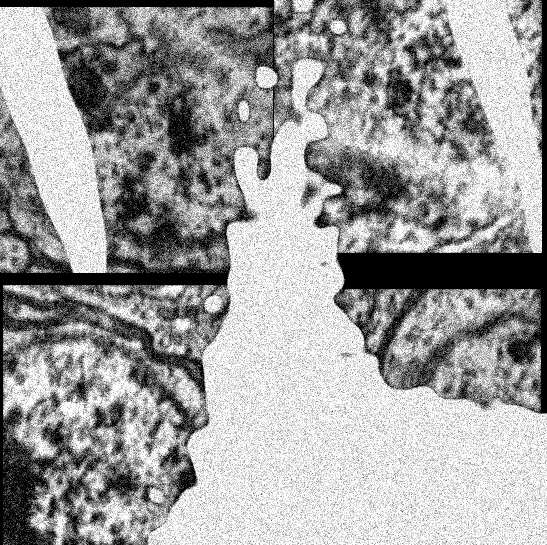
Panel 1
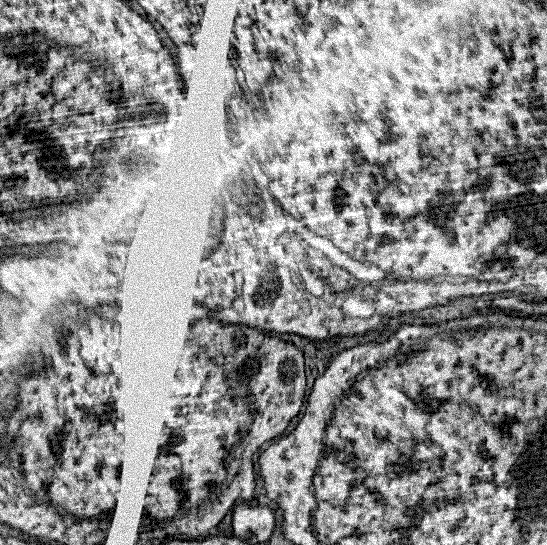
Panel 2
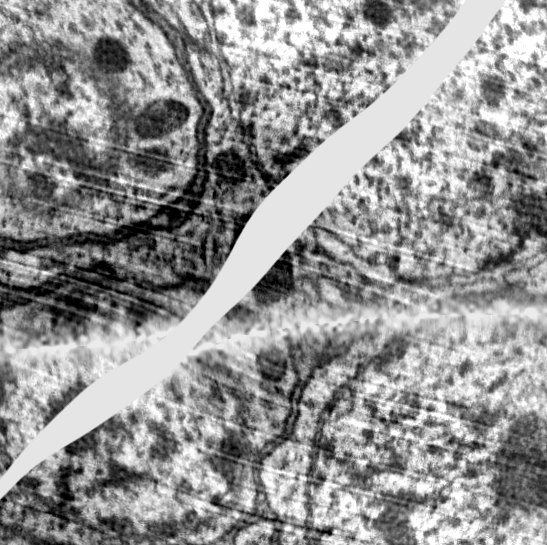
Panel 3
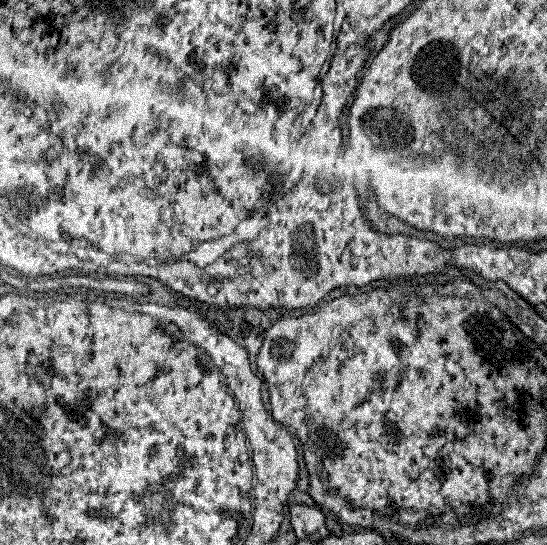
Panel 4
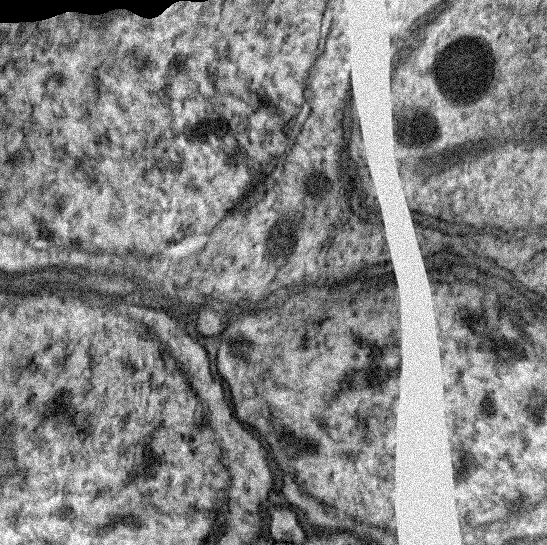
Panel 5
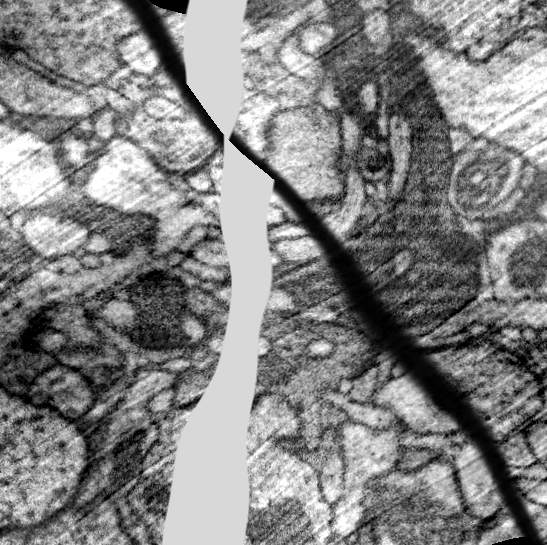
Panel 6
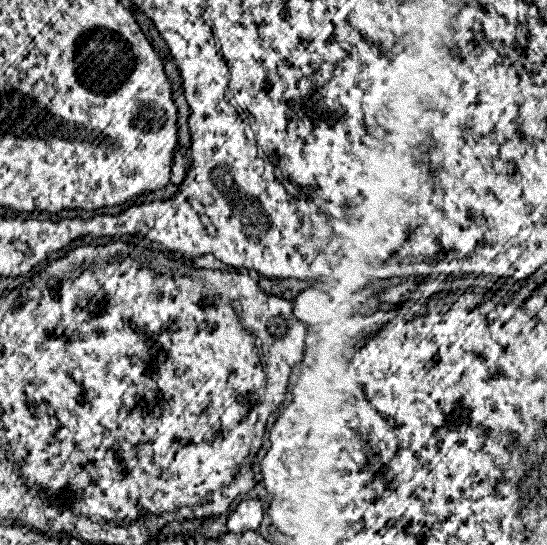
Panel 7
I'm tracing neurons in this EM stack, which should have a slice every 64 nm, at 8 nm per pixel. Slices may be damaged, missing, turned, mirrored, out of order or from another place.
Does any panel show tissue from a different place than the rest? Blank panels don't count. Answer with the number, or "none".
6

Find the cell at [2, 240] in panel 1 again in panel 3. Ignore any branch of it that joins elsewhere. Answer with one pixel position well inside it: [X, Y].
[253, 539]

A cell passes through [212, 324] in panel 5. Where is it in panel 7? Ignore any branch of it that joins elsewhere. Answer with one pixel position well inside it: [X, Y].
[311, 306]

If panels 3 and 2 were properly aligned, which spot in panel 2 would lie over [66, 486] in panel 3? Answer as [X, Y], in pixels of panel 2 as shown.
[51, 483]

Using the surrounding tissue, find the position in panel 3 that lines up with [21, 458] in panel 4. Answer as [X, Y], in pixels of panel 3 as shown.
[526, 464]

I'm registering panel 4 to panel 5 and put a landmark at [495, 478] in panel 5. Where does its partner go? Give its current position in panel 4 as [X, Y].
[468, 483]

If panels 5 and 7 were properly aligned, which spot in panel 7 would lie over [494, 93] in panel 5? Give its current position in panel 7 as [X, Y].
[73, 84]

